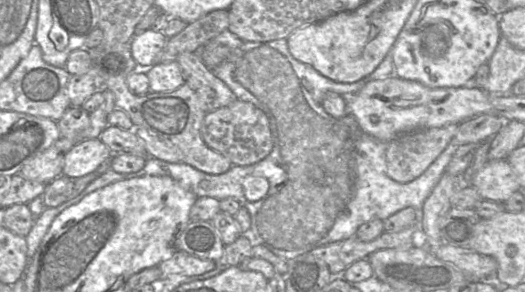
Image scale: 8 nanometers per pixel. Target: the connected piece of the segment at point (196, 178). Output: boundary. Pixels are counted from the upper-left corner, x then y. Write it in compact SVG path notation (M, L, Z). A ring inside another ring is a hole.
M227 29L210 41L230 49L228 58L212 70L214 75L232 90L238 100L249 102L266 114L273 140L271 152L255 164L232 165L221 175L207 174L184 163L169 163L147 157L140 171L121 174L109 169L88 184L78 196L58 207L45 208L42 197L37 197L28 203L33 216L38 217L25 237L26 269L31 265L50 225L62 211L109 184L143 176L168 176L198 198L215 198L219 201L235 199L249 212L251 226L248 235L253 243L266 247L286 261L317 247L351 238L362 224L370 220L385 220L406 207L422 209L459 145L449 143L423 174L411 182L399 183L387 175L385 152L388 142L365 133L352 114L334 118L322 106L327 92L347 98L370 81L394 76L390 53L365 78L353 83L340 83L296 60L289 52L287 39L250 42ZM251 176L264 177L269 182L267 194L255 202L248 201L243 190L244 179Z

